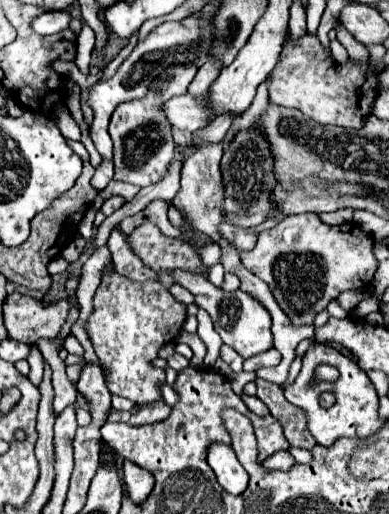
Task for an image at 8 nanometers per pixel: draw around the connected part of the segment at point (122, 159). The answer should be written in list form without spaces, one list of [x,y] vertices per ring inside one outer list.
[[[194,62],[166,70],[154,80],[146,98],[124,102],[114,110],[108,130],[114,142],[114,180],[146,188],[160,182],[168,174],[168,168],[174,160],[174,140],[170,132],[170,122],[160,112],[160,102],[178,94],[186,94],[186,88],[192,82],[198,66],[200,64]]]

